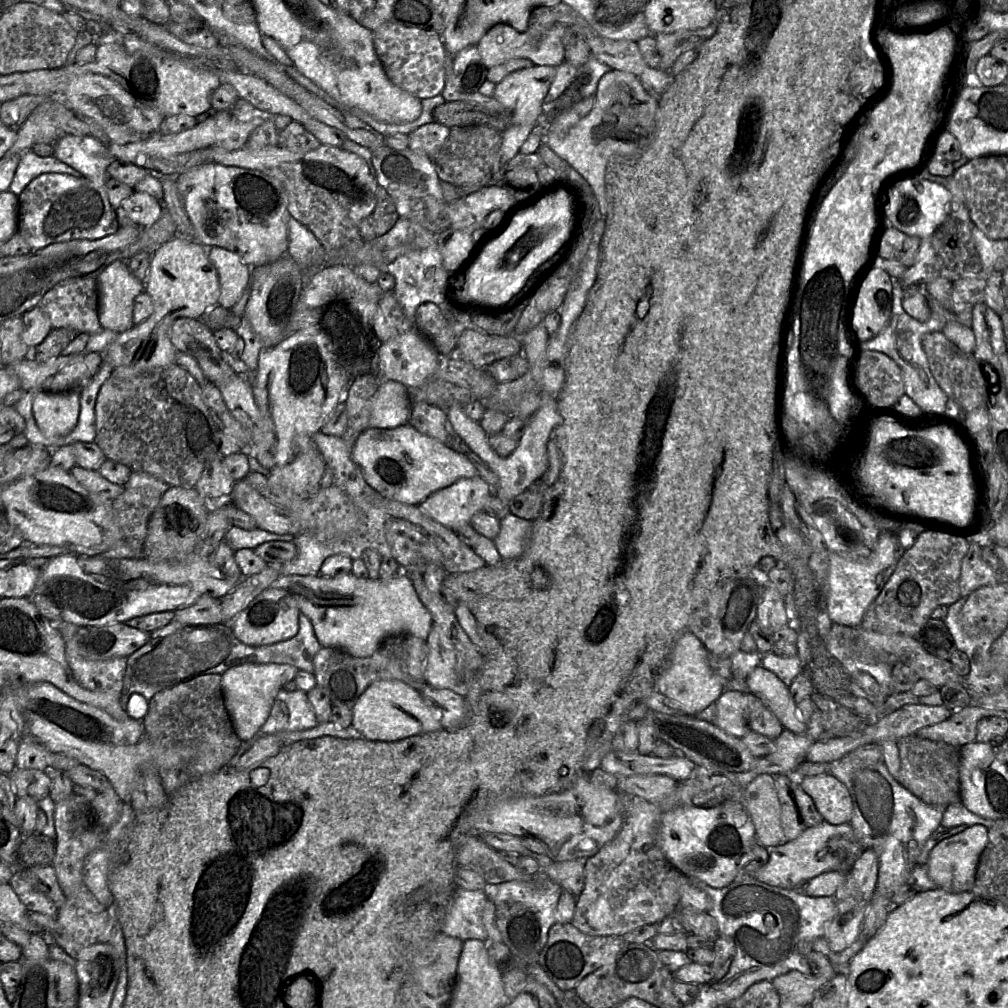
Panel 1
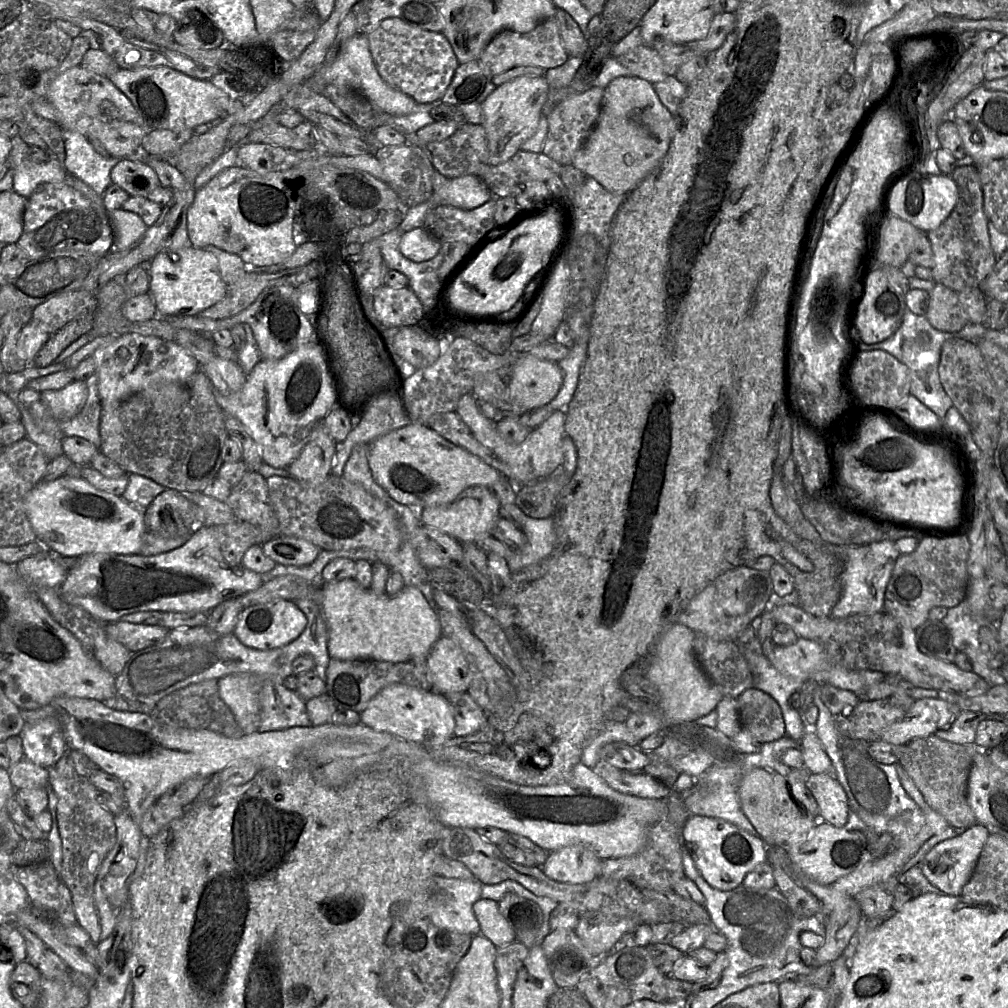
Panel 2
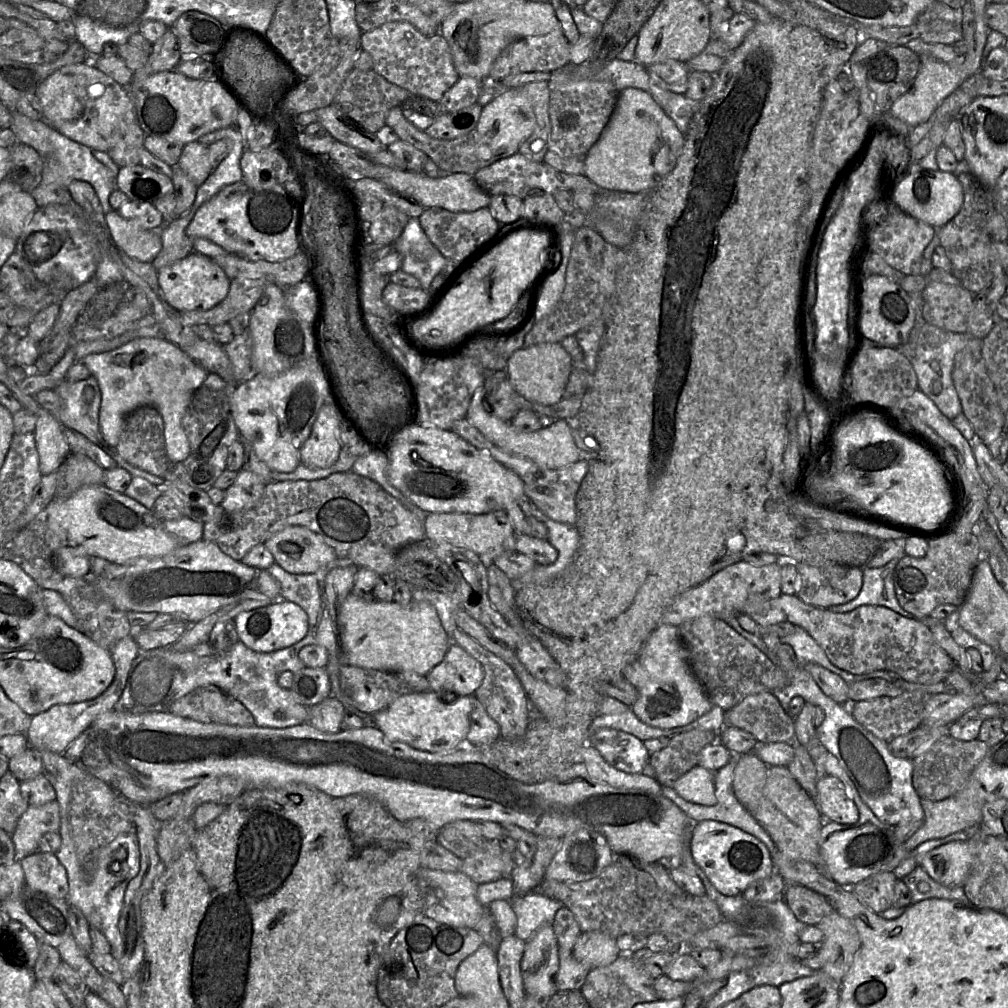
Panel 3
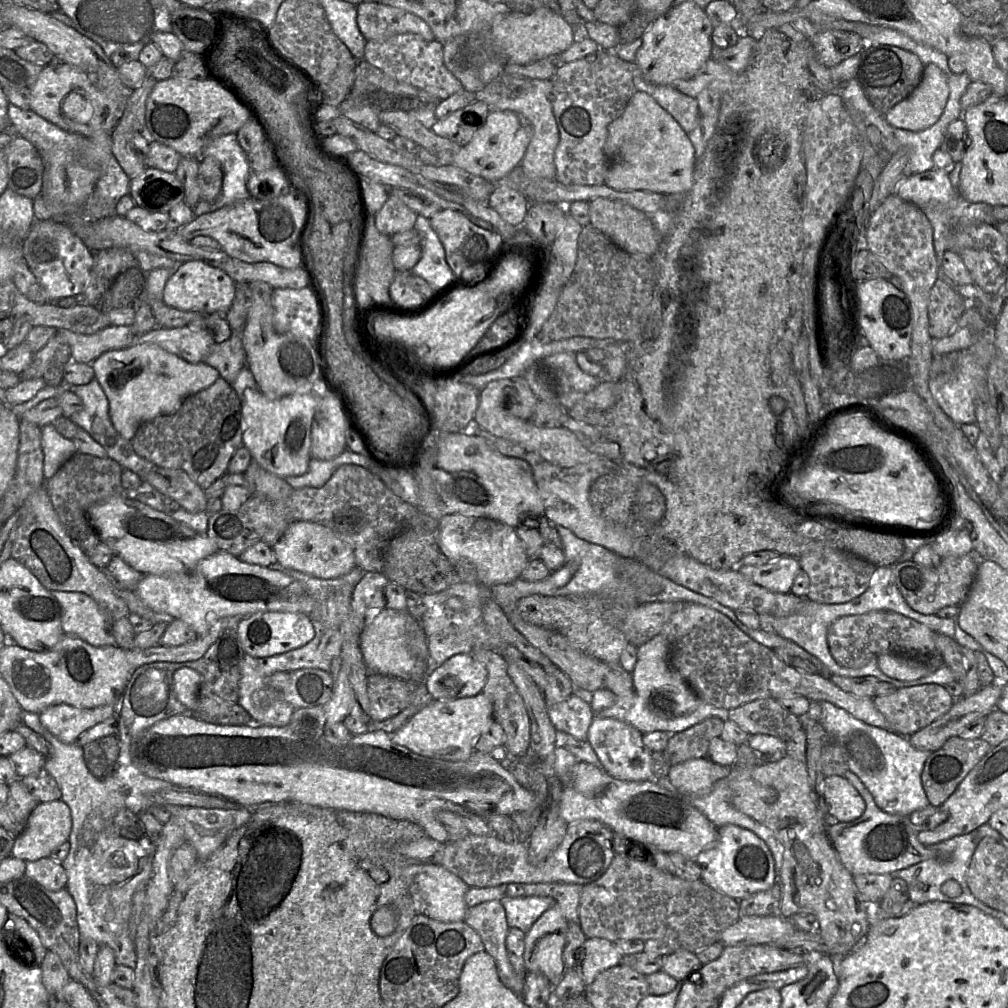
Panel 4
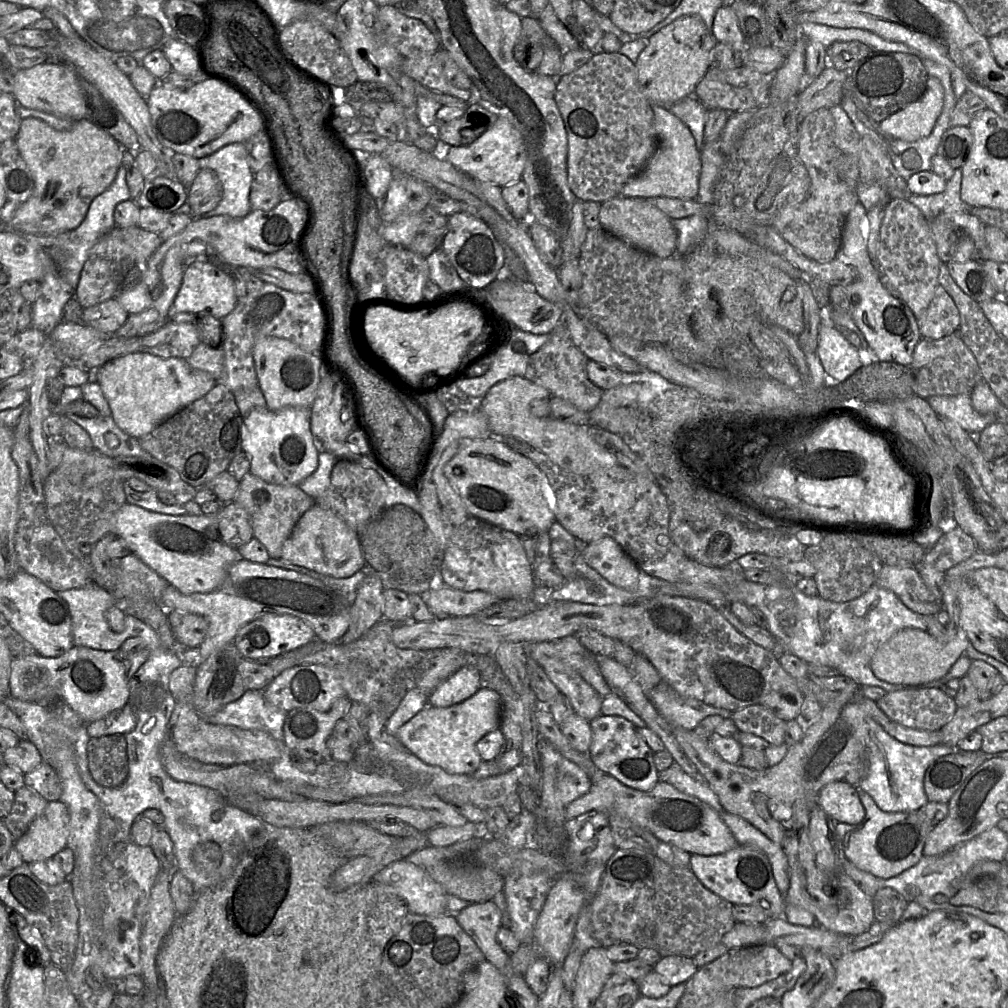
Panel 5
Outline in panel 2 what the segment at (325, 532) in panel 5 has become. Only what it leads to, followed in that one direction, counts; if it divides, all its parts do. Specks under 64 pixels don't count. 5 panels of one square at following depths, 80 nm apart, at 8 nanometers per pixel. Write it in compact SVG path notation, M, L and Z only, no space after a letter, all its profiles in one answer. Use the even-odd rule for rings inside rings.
M277 536L261 545L265 556L276 565L306 566L311 564L321 549L311 542L292 536Z

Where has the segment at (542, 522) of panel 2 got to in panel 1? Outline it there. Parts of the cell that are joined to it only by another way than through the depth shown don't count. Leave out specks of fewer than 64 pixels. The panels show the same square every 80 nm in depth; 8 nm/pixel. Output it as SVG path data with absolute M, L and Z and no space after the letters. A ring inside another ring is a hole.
M513 514L500 518L500 532L493 541L504 560L516 559L523 554L531 533L532 523L532 520Z

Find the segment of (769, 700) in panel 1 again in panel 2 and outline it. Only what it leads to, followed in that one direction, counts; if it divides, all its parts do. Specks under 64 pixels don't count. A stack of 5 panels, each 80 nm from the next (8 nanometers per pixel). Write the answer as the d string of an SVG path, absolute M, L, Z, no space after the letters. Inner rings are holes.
M806 728L800 740L800 749L803 754L804 767L813 774L833 774L833 765L822 743L813 731Z

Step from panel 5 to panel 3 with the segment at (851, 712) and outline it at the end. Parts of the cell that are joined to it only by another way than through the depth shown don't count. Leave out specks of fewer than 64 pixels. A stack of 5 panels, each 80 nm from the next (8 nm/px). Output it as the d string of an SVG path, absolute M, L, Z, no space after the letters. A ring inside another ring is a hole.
M780 662L778 664L786 671L789 683L781 689L774 690L772 694L788 714L789 702L794 696L801 696L806 702L819 706L823 710L824 719L816 728L816 737L826 750L837 758L860 799L875 816L891 827L910 821L923 820L921 799L912 783L912 759L893 756L888 748L888 742L877 738L859 724L852 717L848 708L837 704L823 694L804 667L790 669Z

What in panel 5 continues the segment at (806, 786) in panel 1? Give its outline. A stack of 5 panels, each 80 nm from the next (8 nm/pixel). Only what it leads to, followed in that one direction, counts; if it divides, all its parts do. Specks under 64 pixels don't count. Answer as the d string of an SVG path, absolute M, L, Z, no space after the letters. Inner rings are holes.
M843 781L831 782L822 788L819 804L835 823L856 825L865 818L865 808L858 789Z

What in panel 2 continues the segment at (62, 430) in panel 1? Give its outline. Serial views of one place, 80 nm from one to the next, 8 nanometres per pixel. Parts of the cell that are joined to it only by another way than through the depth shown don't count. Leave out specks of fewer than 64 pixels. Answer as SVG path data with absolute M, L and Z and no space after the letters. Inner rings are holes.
M74 380L58 390L41 392L40 402L57 420L76 416L83 408L87 398L87 387L83 380Z

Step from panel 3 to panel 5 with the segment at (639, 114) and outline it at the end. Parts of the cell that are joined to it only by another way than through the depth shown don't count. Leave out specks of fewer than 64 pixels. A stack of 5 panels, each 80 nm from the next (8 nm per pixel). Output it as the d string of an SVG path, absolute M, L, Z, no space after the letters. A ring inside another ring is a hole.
M653 106L653 125L658 138L658 147L645 168L631 178L623 187L625 197L649 198L672 197L687 200L697 199L699 193L701 152L689 127L668 108Z

